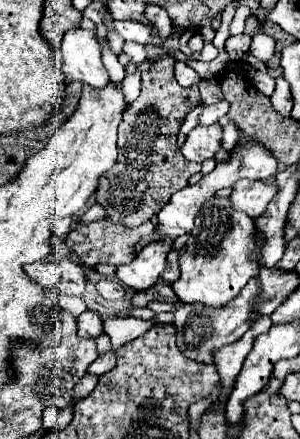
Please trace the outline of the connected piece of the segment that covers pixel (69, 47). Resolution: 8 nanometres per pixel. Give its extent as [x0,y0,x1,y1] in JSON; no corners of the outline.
[61,29,109,87]

